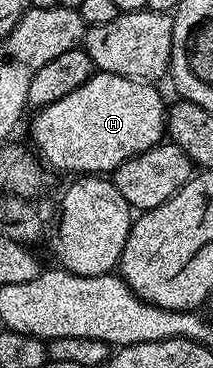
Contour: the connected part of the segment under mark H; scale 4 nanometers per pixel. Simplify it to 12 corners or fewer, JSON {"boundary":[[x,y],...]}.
{"boundary":[[97,71],[34,114],[54,172],[112,173],[162,142],[152,83]]}

